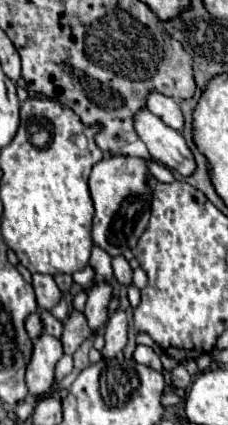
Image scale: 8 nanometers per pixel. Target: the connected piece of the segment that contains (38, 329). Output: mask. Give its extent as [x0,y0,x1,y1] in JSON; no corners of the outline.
[26,313,42,341]

